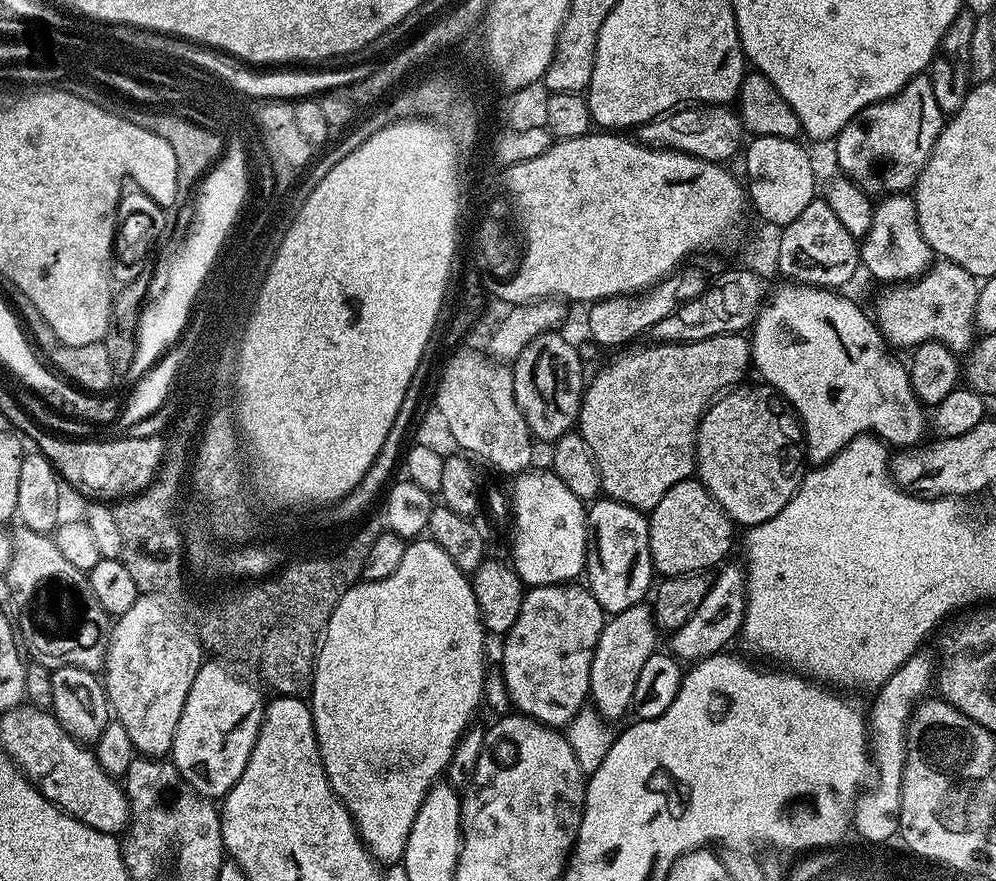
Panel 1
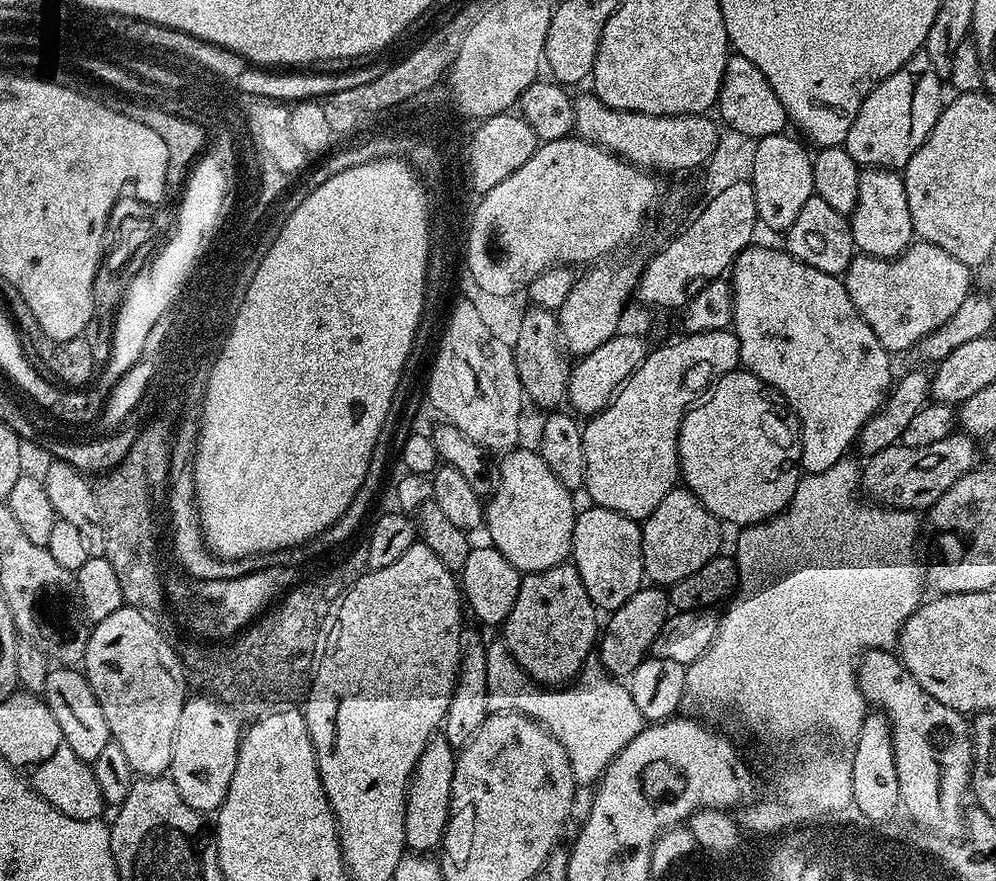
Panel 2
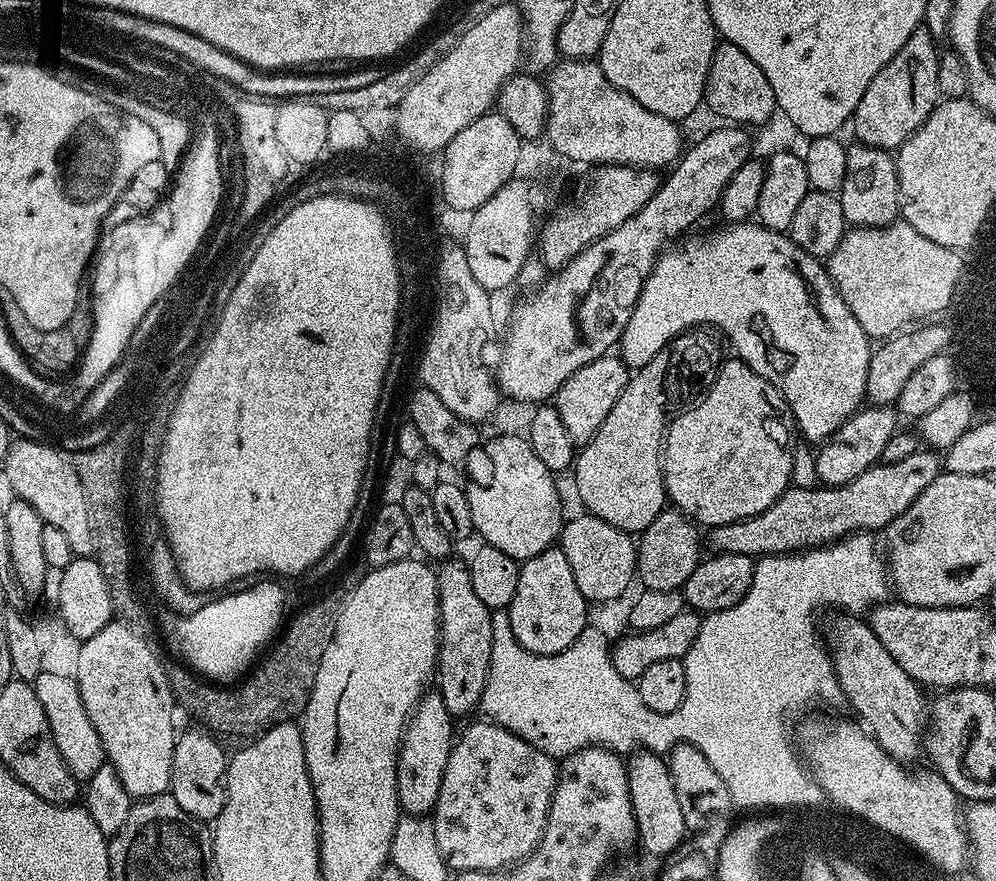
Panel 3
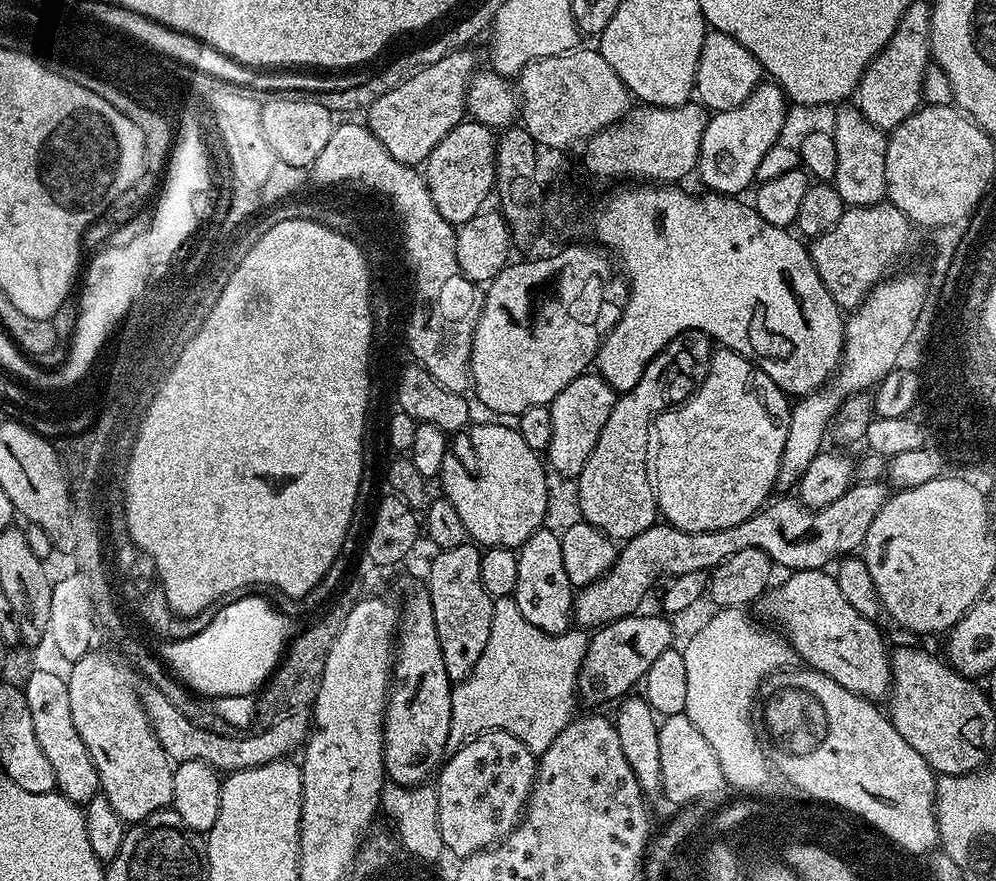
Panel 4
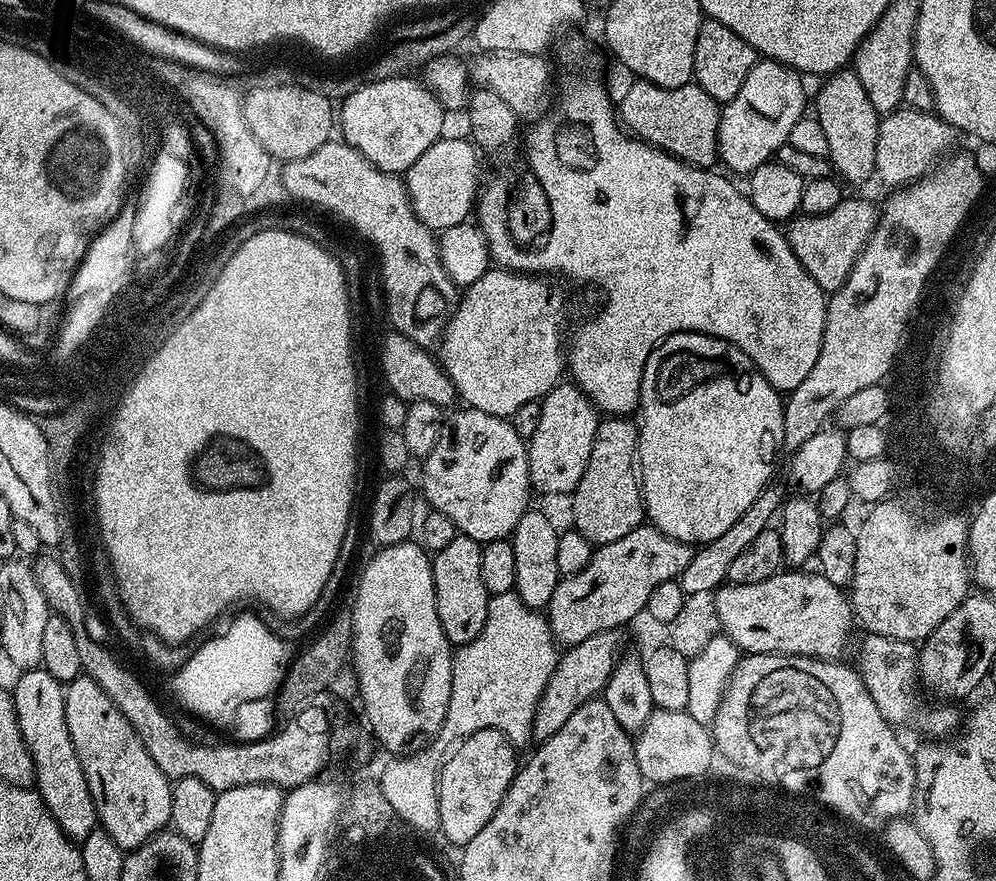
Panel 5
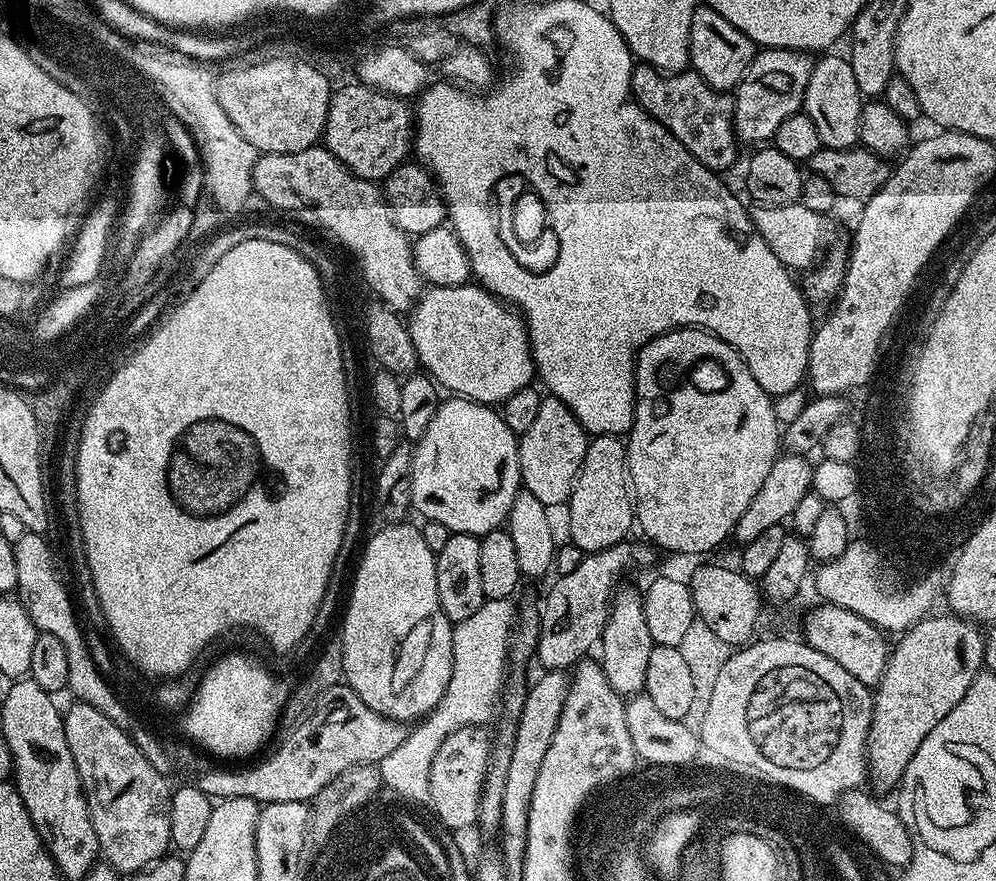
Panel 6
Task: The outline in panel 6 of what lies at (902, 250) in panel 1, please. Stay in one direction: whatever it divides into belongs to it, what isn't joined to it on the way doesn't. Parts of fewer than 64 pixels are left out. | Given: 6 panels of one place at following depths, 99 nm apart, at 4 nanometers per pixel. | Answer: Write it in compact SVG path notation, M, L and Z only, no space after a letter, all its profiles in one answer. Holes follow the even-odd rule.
M824 54L813 63L810 82L806 82L804 107L810 122L818 126L818 138L826 148L855 148L860 138L860 105L862 97L858 90L858 78L843 55Z

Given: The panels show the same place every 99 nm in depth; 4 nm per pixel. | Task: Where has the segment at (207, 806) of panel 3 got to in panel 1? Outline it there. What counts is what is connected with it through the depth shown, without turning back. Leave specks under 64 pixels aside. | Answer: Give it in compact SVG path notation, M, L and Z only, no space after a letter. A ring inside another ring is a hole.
M201 663L194 678L194 686L190 686L190 694L186 694L186 706L182 706L182 718L178 718L178 730L174 730L170 760L199 796L223 798L236 785L238 778L242 778L242 770L246 770L246 762L250 762L254 742L264 721L266 700L265 697L260 697L261 689L255 683L247 684L246 681L231 676L223 668L223 663L212 663L216 664Z

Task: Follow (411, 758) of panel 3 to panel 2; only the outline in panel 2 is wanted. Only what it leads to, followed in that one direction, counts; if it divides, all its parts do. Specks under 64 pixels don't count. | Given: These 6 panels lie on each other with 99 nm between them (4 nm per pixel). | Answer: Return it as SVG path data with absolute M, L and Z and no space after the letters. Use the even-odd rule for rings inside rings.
M442 734L433 736L426 750L422 750L422 758L418 758L408 783L406 818L404 819L404 842L413 853L431 853L439 849L440 842L444 839L444 831L448 825L450 794L454 786L456 758L457 753Z

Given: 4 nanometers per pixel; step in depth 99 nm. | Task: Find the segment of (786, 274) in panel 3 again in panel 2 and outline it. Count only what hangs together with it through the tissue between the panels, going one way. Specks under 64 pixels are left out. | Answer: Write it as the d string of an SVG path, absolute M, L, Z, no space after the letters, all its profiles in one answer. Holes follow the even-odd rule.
M749 246L737 257L735 264L730 269L730 283L732 286L732 322L738 342L740 343L740 364L747 371L754 373L762 382L766 382L772 389L787 400L788 405L792 407L796 417L800 419L800 442L802 451L800 453L800 466L805 473L821 472L830 470L839 460L845 459L848 447L857 443L860 427L867 422L870 417L878 412L887 400L890 389L894 384L894 375L892 376L893 357L878 342L874 330L870 330L868 323L858 314L854 302L850 302L850 294L846 290L843 279L840 276L831 276L822 270L814 270L814 266L806 266L798 262L783 247L780 248L756 248Z

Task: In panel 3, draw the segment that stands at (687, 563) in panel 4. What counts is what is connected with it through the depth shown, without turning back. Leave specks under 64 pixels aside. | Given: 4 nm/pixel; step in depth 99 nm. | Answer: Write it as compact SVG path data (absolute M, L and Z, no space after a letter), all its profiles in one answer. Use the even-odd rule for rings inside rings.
M919 450L902 462L878 462L858 474L854 482L846 482L837 488L789 486L774 502L774 506L762 510L762 514L711 529L707 533L706 544L712 547L713 553L746 554L759 558L823 548L857 532L872 534L875 528L887 529L888 524L902 515L941 471L942 460L935 451Z

